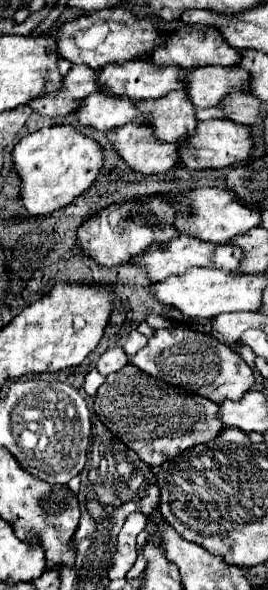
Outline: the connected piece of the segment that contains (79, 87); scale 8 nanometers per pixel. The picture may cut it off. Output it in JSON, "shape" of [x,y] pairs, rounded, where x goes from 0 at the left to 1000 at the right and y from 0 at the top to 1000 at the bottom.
{"shape":[[[265,110],[257,124],[235,131],[235,151],[213,159],[175,159],[116,168],[101,178],[153,195],[187,200],[239,197],[287,186],[291,171],[362,154],[362,141],[347,134],[354,120],[317,110]]]}

